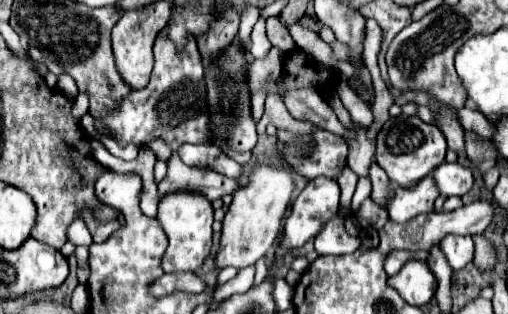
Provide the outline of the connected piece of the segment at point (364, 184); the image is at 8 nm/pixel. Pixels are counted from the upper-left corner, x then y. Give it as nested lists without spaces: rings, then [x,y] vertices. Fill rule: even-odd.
[[[360,178],[360,180],[358,180],[358,188],[356,188],[356,192],[354,192],[354,198],[352,198],[352,212],[354,212],[354,214],[358,214],[360,204],[370,196],[370,192],[372,192],[370,180],[368,180],[368,178]]]

